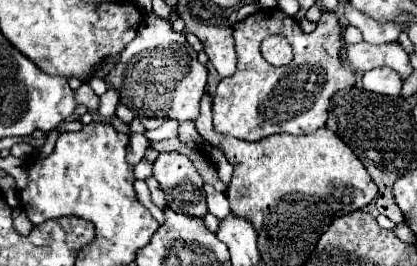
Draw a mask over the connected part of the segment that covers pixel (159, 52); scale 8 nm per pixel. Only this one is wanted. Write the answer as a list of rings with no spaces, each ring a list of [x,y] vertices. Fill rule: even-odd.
[[[144,17],[136,39],[120,53],[106,81],[120,91],[120,103],[126,105],[146,129],[156,129],[168,119],[194,121],[198,117],[208,69],[198,61],[198,53],[190,47],[186,37],[174,31],[168,21]]]

